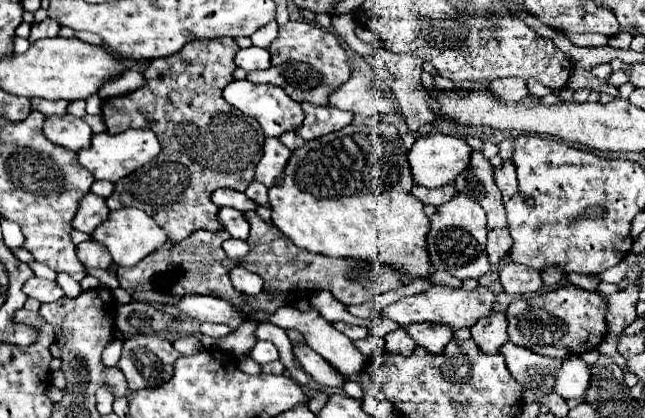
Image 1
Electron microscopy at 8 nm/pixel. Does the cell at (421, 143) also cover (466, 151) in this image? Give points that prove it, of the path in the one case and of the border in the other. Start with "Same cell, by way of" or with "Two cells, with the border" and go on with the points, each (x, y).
Same cell, by way of (446, 144)

